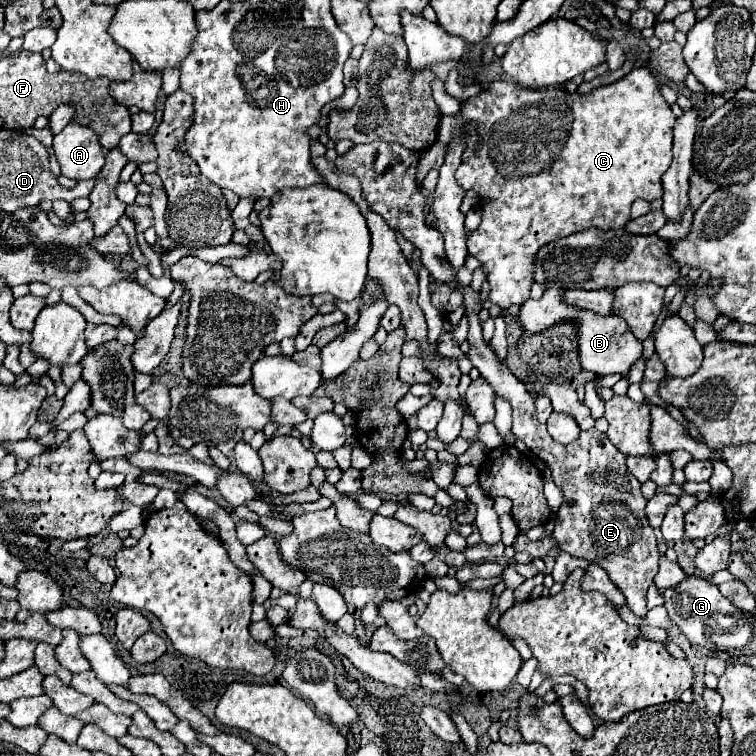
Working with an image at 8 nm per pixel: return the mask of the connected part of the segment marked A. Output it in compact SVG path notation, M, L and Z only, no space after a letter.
M71 121L53 139L53 151L61 167L61 175L69 179L93 179L103 169L105 151L99 145L95 131Z

